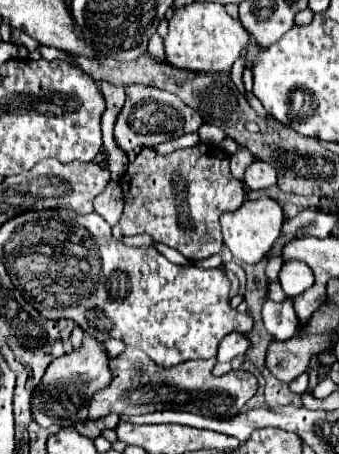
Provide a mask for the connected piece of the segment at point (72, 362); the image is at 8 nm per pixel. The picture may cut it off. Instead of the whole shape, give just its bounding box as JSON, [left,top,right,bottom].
[31,336,111,428]

